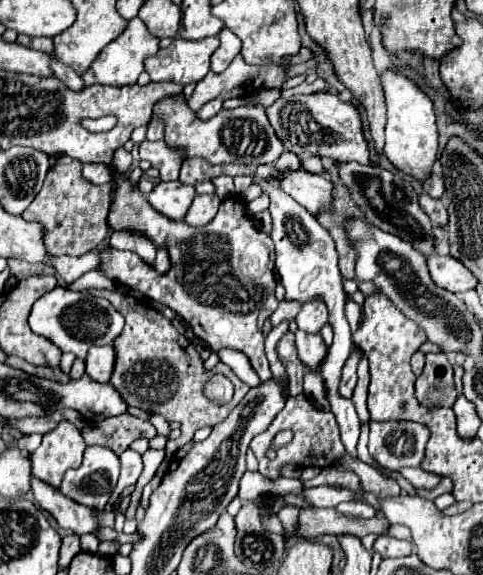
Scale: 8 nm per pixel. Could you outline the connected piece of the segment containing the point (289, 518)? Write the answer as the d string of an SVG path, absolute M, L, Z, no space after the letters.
M286 506L284 510L278 512L278 518L282 520L284 528L286 528L286 538L292 538L292 532L294 532L294 522L298 520L298 508L292 508L292 506Z

